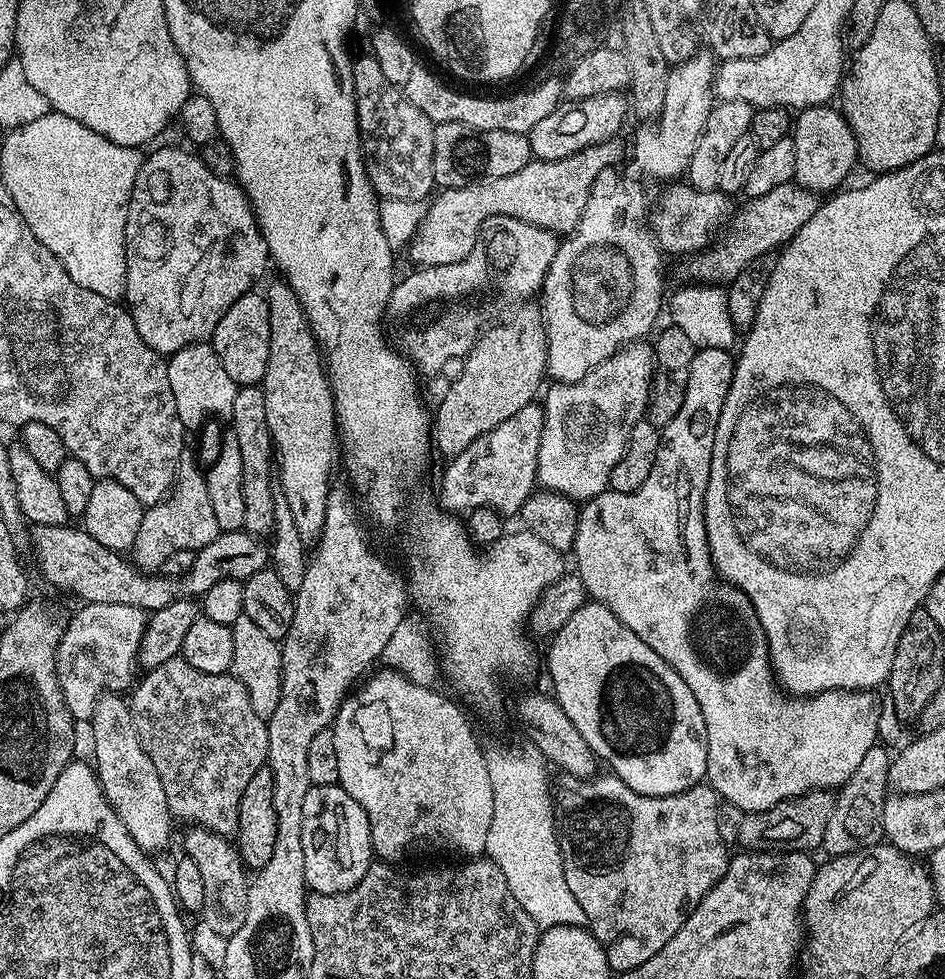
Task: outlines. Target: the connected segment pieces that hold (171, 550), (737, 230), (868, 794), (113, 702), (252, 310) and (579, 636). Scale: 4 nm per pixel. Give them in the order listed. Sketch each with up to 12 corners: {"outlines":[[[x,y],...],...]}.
{"outlines":[[[185,450],[145,511],[134,563],[149,574],[221,533],[205,469]],[[793,182],[749,199],[732,236],[689,262],[697,281],[730,282],[810,222],[817,193]],[[890,752],[866,755],[840,785],[822,845],[829,857],[884,836]],[[129,701],[94,706],[100,790],[136,845],[167,846],[174,817]],[[242,294],[210,341],[237,386],[259,385],[270,306]],[[605,604],[551,637],[555,700],[630,790],[708,771],[690,686]]]}

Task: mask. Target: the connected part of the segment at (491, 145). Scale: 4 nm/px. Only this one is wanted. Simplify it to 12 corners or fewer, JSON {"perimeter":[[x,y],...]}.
{"perimeter":[[434,127],[434,185],[518,174],[523,132]]}

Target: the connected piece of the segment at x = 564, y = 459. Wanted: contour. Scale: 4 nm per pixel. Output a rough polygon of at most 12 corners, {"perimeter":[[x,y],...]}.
{"perimeter":[[624,345],[542,400],[541,489],[601,496],[652,393]]}

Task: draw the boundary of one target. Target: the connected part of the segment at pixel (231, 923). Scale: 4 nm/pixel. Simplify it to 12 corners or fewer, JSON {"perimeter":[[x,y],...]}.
{"perimeter":[[192,826],[183,855],[206,886],[203,923],[246,922],[249,873],[229,837]]}

